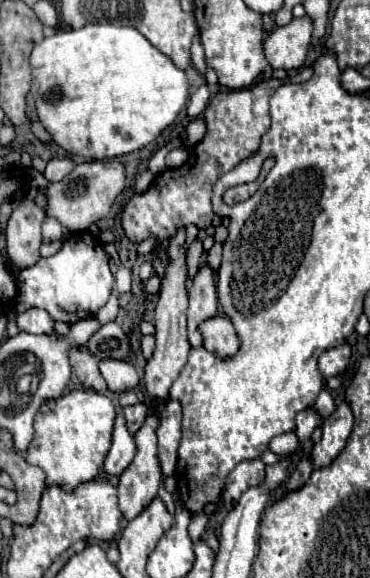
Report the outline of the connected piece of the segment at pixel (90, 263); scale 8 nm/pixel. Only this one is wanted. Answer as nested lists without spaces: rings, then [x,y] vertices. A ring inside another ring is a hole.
[[[78,231],[64,239],[56,255],[40,259],[32,269],[20,271],[16,283],[18,313],[24,313],[32,307],[42,307],[52,315],[54,321],[64,321],[72,325],[80,319],[96,315],[96,311],[106,305],[114,287],[114,277],[110,273],[104,243],[90,231]]]

